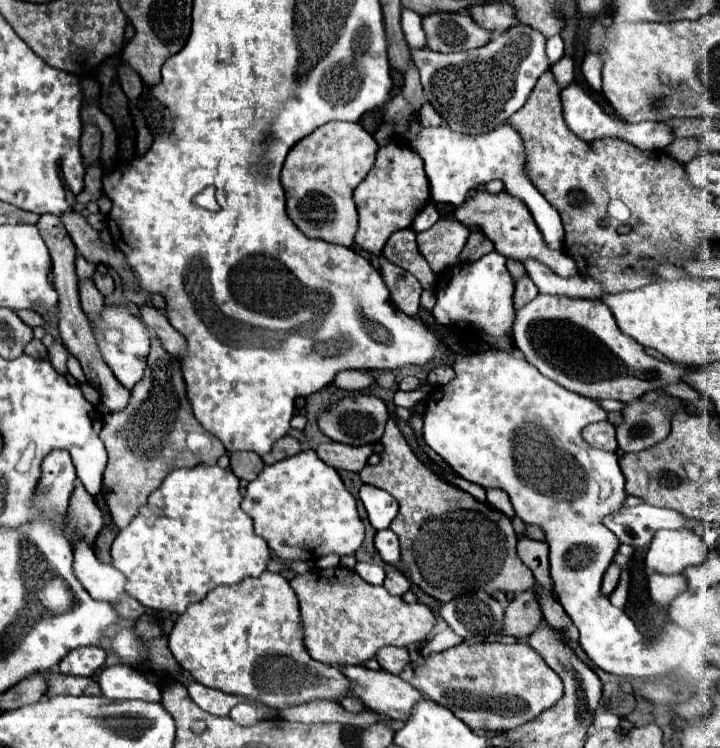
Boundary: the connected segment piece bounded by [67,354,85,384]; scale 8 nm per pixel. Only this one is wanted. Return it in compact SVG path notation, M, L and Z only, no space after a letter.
M69 354L69 358L67 358L67 370L69 370L69 374L71 374L79 384L85 380L85 374L83 374L83 370L81 370L79 360L77 360L75 356L71 356L71 354Z

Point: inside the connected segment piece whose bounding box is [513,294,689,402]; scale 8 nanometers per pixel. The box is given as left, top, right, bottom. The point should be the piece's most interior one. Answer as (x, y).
(576, 342)

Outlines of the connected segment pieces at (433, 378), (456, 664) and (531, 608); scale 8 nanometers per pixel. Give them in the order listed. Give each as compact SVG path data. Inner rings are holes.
M439 366L439 368L435 368L435 370L429 372L427 382L429 382L431 386L445 386L445 384L447 384L449 380L453 380L453 378L455 378L455 372L453 372L451 366Z
M461 642L449 650L429 654L425 664L413 670L409 682L433 702L449 708L467 726L491 732L517 728L555 706L563 696L561 678L527 642Z
M527 590L527 592L515 596L511 600L511 604L505 608L505 614L507 614L505 634L511 634L515 638L527 638L539 626L545 624L535 590Z

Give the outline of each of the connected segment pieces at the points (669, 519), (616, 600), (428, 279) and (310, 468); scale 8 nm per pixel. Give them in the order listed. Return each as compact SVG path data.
M641 504L633 508L623 508L605 518L605 526L621 540L621 544L631 544L643 548L651 542L657 530L685 528L689 520L671 508L655 508L651 504Z
M623 570L623 574L621 574L621 580L619 580L617 588L609 594L609 600L611 600L611 604L613 604L613 606L623 608L623 606L625 606L625 602L627 602L627 596L629 596L629 572L627 572L627 570Z
M413 228L393 232L389 236L385 248L383 248L383 254L387 256L389 262L393 262L393 264L405 268L407 272L411 272L421 282L423 290L433 290L435 288L435 272L429 268L427 260L417 250Z
M303 450L291 458L265 466L263 472L253 482L249 482L241 508L253 518L255 534L263 536L273 554L285 562L315 562L327 554L349 556L359 550L365 538L365 528L357 514L357 502L353 494L345 488L337 470L325 464L315 450Z

